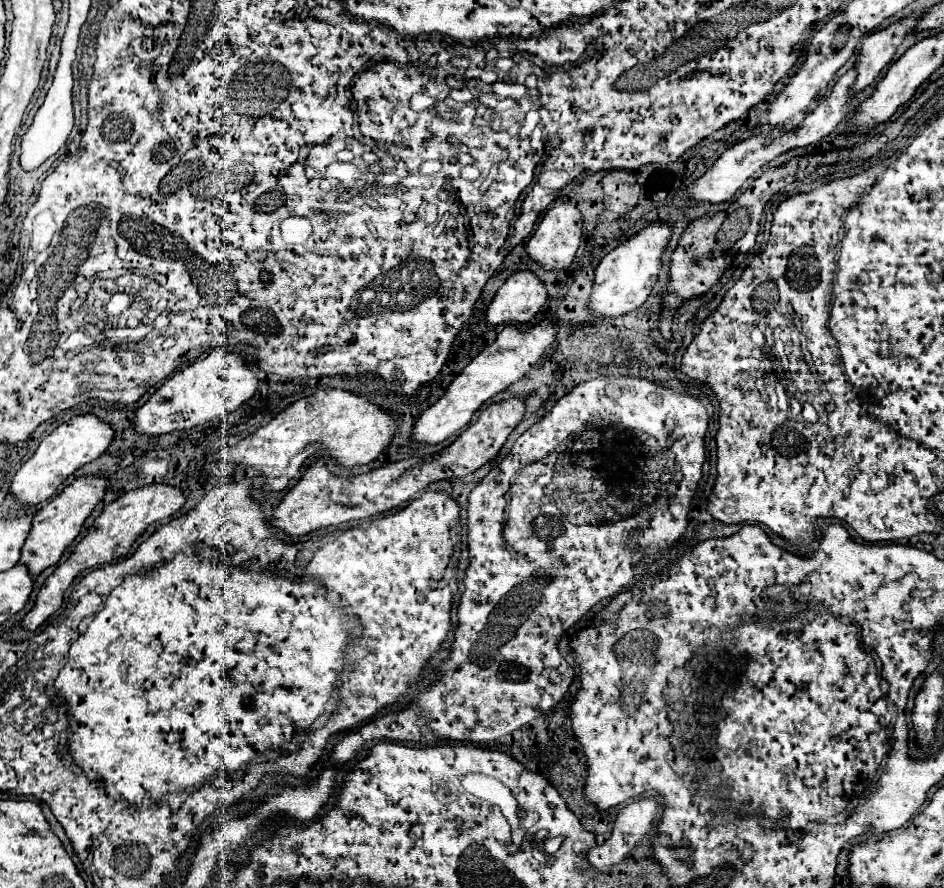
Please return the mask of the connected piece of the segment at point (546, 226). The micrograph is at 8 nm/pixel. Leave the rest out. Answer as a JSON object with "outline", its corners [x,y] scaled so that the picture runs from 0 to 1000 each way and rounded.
{"outline":[[[591,230],[578,239],[566,266],[557,275],[557,282],[561,293],[572,297],[576,304],[600,304],[610,288],[614,270],[617,270],[617,245],[612,234],[608,230]]]}

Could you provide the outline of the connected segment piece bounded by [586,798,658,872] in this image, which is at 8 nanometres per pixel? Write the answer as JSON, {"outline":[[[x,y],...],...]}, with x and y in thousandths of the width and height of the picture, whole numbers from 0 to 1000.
{"outline":[[[680,899],[672,905],[665,905],[653,921],[646,946],[642,946],[638,953],[627,955],[621,968],[636,982],[640,982],[640,977],[657,973],[661,964],[692,934],[695,912],[697,903],[693,899]]]}

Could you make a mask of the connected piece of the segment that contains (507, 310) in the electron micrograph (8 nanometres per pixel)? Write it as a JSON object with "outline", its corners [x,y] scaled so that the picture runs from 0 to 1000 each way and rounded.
{"outline":[[[564,306],[542,309],[525,329],[515,349],[515,363],[528,365],[559,365],[578,340],[578,324]]]}

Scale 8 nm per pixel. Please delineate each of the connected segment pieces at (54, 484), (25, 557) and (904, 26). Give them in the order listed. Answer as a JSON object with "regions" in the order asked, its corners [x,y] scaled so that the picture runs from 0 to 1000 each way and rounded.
{"regions":[[[[97,466],[74,471],[72,475],[61,480],[55,489],[51,489],[42,498],[36,514],[23,523],[23,527],[13,538],[8,556],[15,561],[15,565],[21,572],[40,570],[40,568],[53,563],[57,559],[57,554],[61,552],[61,547],[72,536],[76,536],[83,527],[87,527],[89,523],[102,518],[108,509],[112,509],[119,493],[121,493],[121,484],[117,482],[117,477],[108,475],[106,471],[102,471]]],[[[87,536],[78,538],[76,545],[72,545],[66,556],[57,559],[44,574],[38,577],[34,583],[34,595],[32,601],[25,610],[25,617],[21,622],[21,635],[30,640],[32,649],[40,649],[44,642],[51,637],[59,635],[66,626],[66,622],[72,617],[72,613],[83,604],[89,586],[95,581],[100,570],[108,563],[112,554],[114,538],[112,536]]],[[[966,16],[953,25],[943,27],[936,34],[919,38],[913,45],[913,54],[905,72],[909,86],[907,86],[907,95],[903,95],[903,108],[909,106],[913,99],[922,97],[932,86],[932,81],[943,72],[949,54],[956,50],[958,41],[966,36],[975,18],[977,16]]]]}

